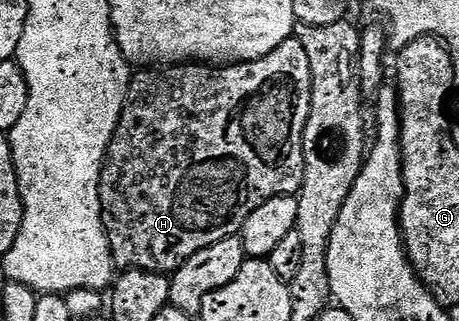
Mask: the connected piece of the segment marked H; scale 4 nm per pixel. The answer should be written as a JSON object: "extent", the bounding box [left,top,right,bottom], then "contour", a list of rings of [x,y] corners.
{"extent":[100,36,312,275],"contour":[[[295,36],[288,38],[282,44],[278,44],[278,48],[274,48],[274,52],[270,52],[266,56],[262,56],[253,62],[239,62],[236,66],[214,66],[211,64],[173,64],[163,68],[144,68],[139,72],[131,75],[128,83],[129,99],[124,104],[124,111],[120,114],[120,119],[116,125],[114,136],[108,145],[108,151],[104,157],[104,167],[100,173],[100,203],[104,209],[104,231],[108,233],[108,243],[112,249],[113,263],[121,271],[125,270],[154,270],[158,274],[171,275],[182,264],[186,264],[186,260],[190,260],[190,256],[194,256],[198,252],[202,252],[202,248],[210,248],[210,244],[218,244],[218,240],[226,240],[227,238],[235,238],[239,235],[240,230],[246,224],[246,220],[250,220],[250,212],[254,212],[254,208],[261,206],[266,200],[270,200],[274,196],[282,196],[290,194],[299,195],[302,188],[302,180],[304,179],[304,129],[308,123],[310,116],[310,104],[312,103],[312,77],[310,76],[310,59],[306,56],[306,48],[302,48],[302,40],[298,40]]]}

